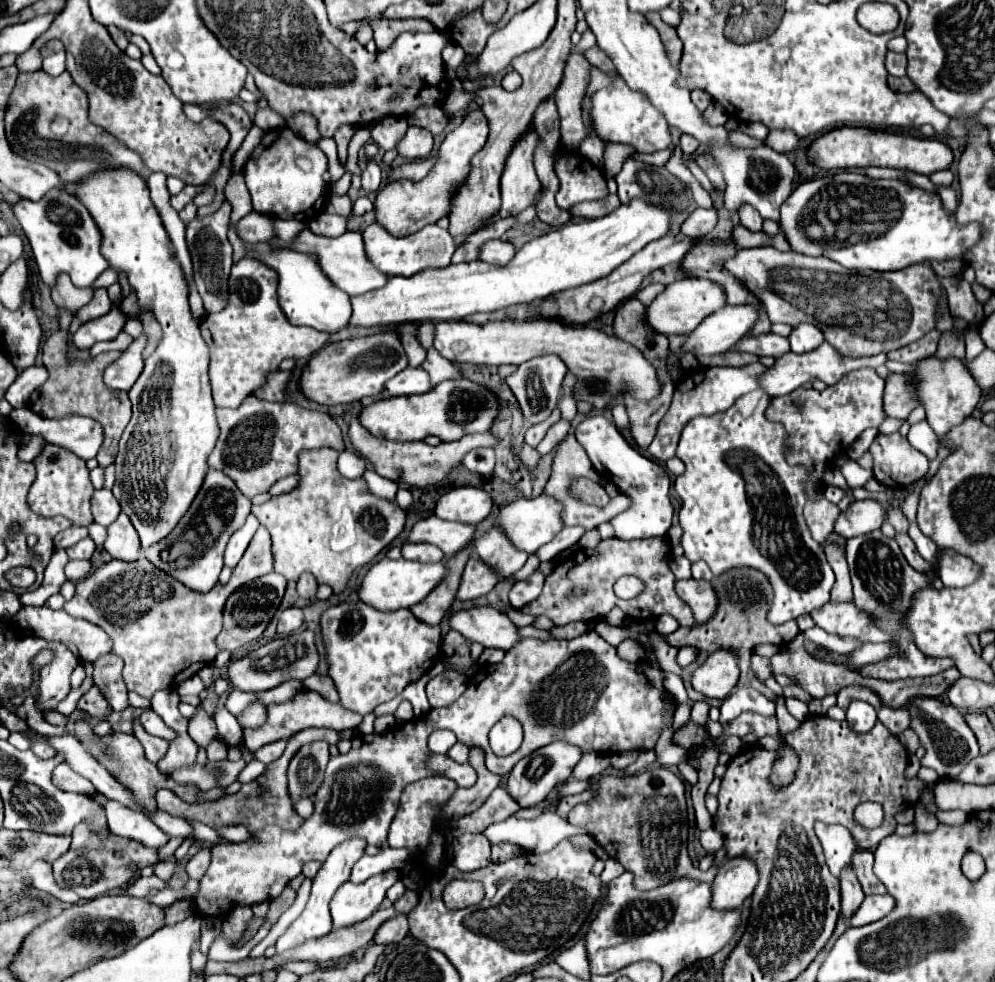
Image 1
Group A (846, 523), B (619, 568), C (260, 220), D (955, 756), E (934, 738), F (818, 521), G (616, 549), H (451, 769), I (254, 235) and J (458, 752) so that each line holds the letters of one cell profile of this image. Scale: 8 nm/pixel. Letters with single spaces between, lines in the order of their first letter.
A
B G
C I
D E
F
H
J

